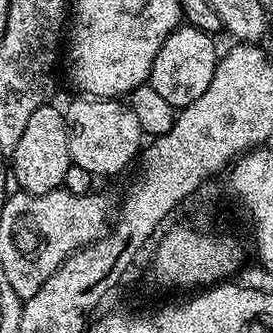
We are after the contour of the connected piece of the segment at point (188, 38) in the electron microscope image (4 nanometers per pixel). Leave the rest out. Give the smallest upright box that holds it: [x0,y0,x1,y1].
[148,25,220,109]

